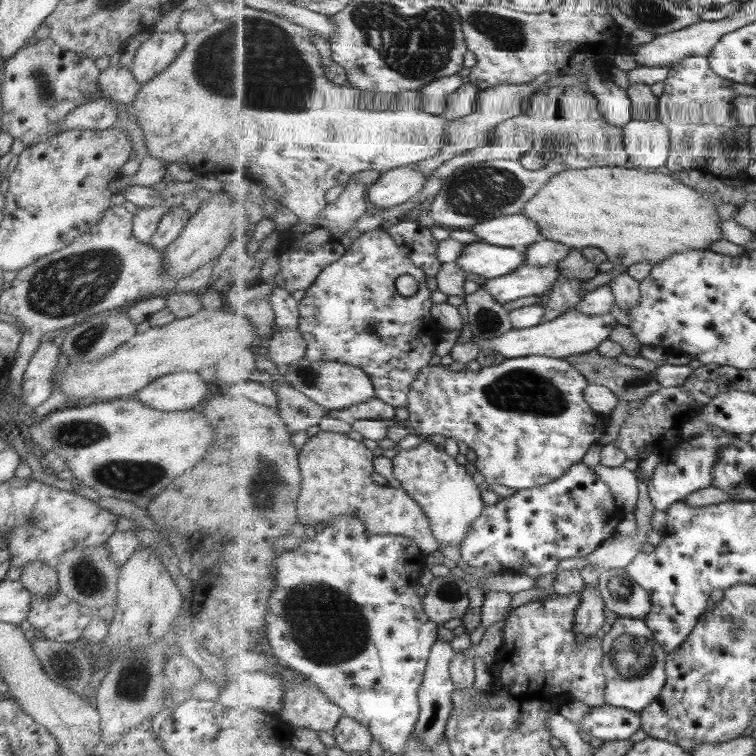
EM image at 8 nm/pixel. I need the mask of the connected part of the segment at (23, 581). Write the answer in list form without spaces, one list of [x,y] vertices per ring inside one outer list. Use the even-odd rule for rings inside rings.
[[[27,562],[23,566],[19,582],[31,595],[52,595],[58,591],[57,573],[52,565],[43,562]]]

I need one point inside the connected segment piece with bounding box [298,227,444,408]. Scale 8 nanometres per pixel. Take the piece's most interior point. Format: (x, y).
(353, 313)

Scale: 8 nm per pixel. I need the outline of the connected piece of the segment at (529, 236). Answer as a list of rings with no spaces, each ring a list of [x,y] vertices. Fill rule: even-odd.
[[[522,212],[488,218],[469,230],[476,235],[479,241],[521,250],[542,239],[542,231],[538,223],[527,218],[527,215]]]

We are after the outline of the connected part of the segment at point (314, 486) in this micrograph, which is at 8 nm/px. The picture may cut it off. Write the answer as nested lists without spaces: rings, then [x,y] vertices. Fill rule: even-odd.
[[[319,431],[310,437],[299,453],[302,490],[299,496],[299,523],[303,526],[329,524],[335,518],[357,518],[373,535],[399,535],[413,538],[426,555],[433,555],[439,540],[431,530],[431,520],[404,488],[385,488],[371,479],[374,471],[372,450],[345,433]]]

